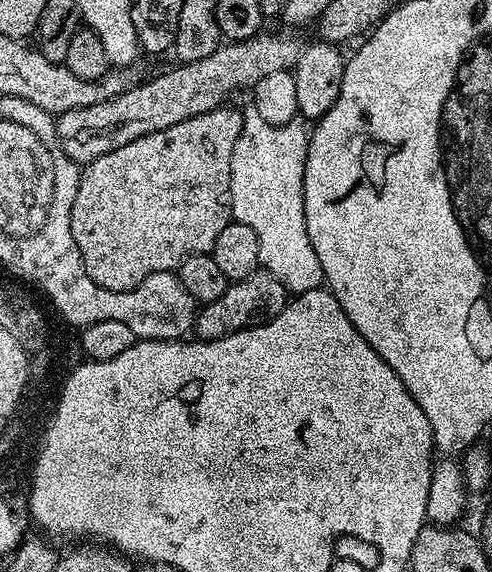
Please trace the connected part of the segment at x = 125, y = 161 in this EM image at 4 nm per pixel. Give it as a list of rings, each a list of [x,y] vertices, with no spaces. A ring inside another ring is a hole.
[[[224,106],[205,114],[197,114],[177,126],[145,134],[129,146],[121,146],[109,154],[101,154],[79,173],[77,198],[73,198],[71,229],[73,242],[81,250],[85,274],[105,290],[128,292],[149,274],[178,269],[186,256],[210,253],[217,234],[232,223],[231,159],[233,146],[243,129],[243,114],[237,107]]]

